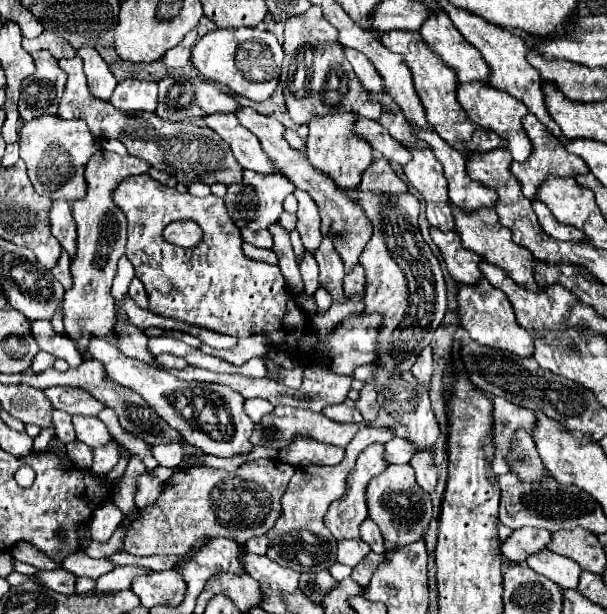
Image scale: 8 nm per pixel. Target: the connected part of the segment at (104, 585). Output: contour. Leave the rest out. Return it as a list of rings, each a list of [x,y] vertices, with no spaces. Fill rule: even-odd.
[[[126,565],[126,567],[116,567],[114,571],[110,571],[108,575],[102,575],[96,581],[96,587],[90,589],[88,593],[82,593],[80,597],[88,597],[88,595],[96,595],[96,593],[110,593],[110,591],[120,591],[130,589],[132,581],[140,575],[148,575],[150,569],[144,567],[134,567],[134,565]]]

